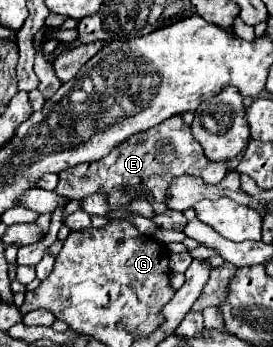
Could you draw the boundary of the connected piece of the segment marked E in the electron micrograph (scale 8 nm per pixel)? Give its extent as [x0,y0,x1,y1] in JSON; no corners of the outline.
[54,115,230,209]

